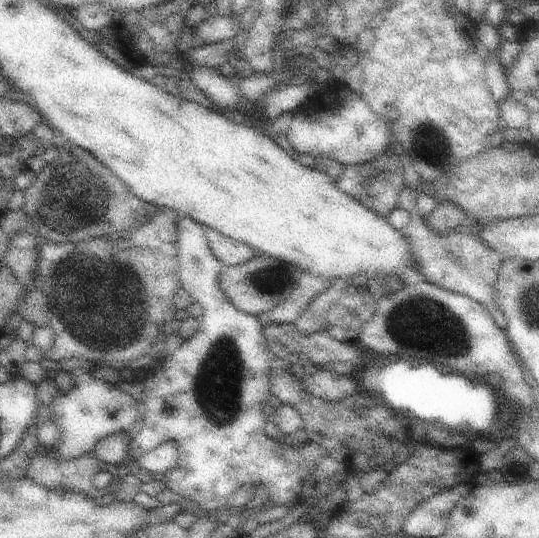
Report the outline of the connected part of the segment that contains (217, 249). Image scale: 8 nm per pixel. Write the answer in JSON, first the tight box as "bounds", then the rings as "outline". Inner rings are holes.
{"bounds":[204,229,256,267],"outline":[[[204,229],[204,239],[208,241],[212,255],[220,261],[222,267],[238,267],[256,255],[256,251],[252,247],[248,247],[240,241],[228,239],[214,229]]]}

